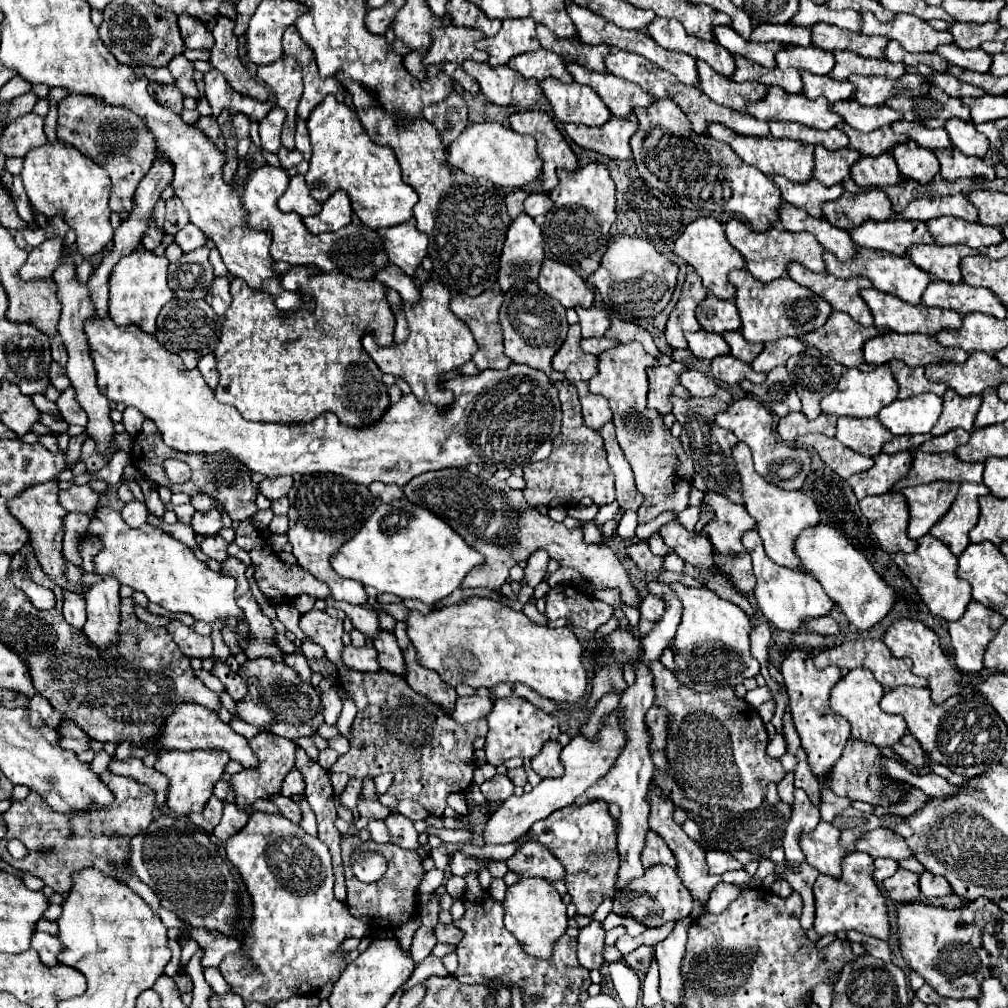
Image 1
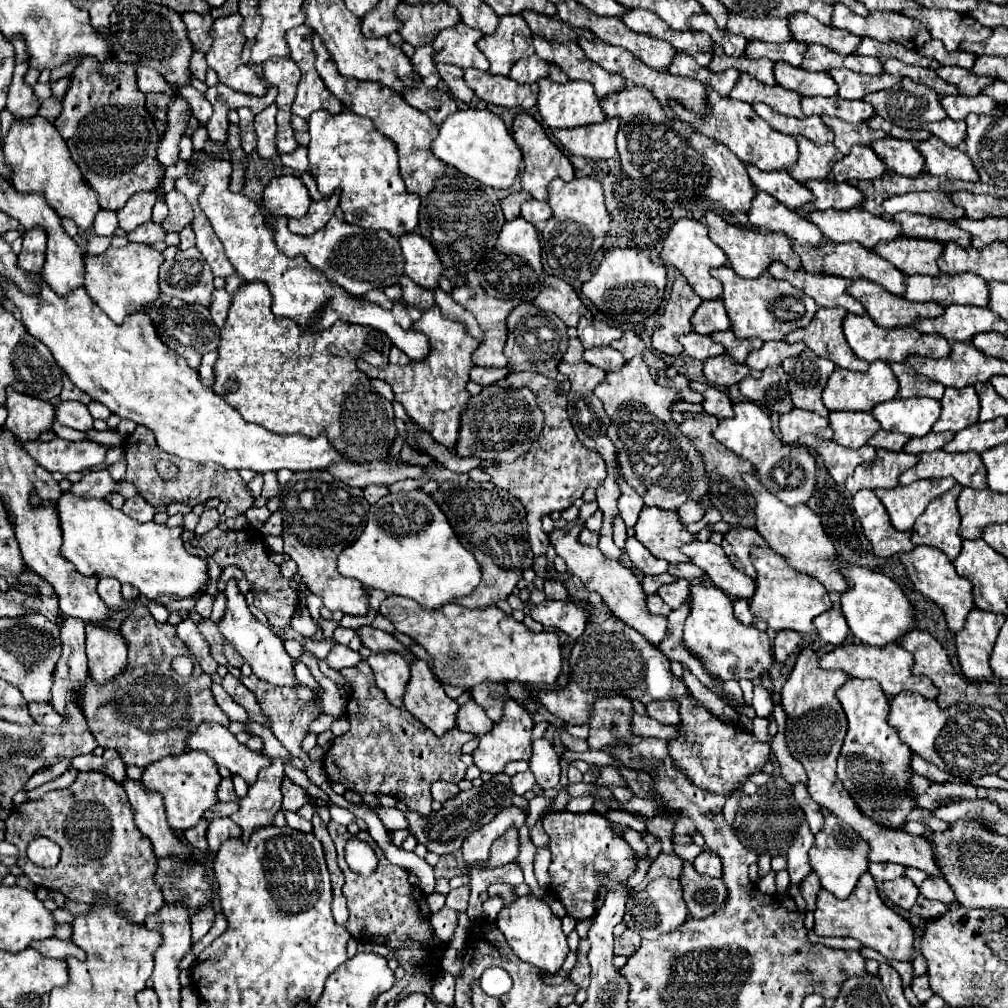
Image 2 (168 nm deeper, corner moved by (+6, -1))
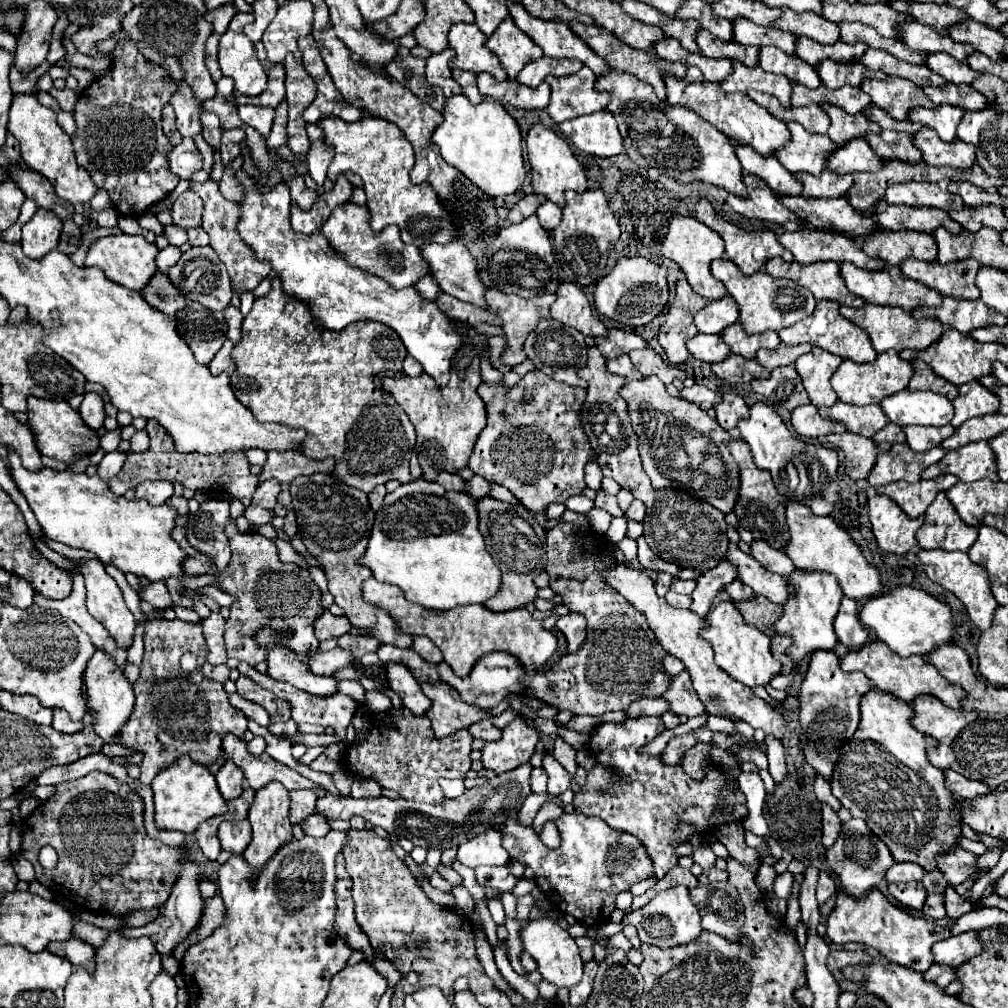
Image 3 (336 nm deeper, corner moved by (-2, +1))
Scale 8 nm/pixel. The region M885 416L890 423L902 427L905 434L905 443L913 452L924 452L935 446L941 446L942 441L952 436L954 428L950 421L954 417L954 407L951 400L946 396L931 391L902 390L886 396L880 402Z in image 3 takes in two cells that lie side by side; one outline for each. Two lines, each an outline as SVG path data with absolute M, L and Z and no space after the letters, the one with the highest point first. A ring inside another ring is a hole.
M902 390L880 402L890 423L900 427L941 427L950 424L954 407L946 396L931 391Z
M951 424L941 427L917 427L908 425L902 427L905 434L905 443L913 452L924 452L935 446L941 446L942 441L952 436L954 428Z

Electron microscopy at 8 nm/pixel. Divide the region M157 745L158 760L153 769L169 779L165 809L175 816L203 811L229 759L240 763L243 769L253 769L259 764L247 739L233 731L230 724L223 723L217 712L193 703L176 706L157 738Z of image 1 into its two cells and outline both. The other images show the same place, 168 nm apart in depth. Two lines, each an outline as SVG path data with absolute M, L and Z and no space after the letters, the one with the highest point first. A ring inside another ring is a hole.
M193 703L176 706L157 738L157 745L159 745L159 751L212 750L226 752L229 759L240 763L243 769L253 769L259 764L258 756L252 751L247 739L233 731L230 724L223 723L217 712L209 711L206 707Z
M212 750L158 751L157 761L153 765L156 772L163 773L169 779L165 809L175 816L187 816L200 813L213 795L216 782L224 775L229 756L226 752Z

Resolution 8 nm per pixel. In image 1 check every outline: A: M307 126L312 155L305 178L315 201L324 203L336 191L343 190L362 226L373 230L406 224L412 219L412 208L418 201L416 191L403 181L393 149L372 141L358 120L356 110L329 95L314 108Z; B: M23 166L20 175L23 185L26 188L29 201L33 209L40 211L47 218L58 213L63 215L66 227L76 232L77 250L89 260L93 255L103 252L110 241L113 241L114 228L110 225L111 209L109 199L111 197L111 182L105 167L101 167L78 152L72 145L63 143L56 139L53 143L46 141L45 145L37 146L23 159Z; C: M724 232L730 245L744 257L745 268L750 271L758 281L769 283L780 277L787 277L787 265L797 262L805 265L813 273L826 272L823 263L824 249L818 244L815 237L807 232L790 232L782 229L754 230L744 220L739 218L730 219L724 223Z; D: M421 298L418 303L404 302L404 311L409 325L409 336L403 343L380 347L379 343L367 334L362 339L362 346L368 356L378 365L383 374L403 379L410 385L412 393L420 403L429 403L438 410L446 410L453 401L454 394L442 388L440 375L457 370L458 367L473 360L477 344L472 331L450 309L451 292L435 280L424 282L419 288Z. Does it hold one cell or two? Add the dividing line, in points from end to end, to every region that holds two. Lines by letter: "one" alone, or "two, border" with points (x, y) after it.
A: one
B: one
C: one
D: one

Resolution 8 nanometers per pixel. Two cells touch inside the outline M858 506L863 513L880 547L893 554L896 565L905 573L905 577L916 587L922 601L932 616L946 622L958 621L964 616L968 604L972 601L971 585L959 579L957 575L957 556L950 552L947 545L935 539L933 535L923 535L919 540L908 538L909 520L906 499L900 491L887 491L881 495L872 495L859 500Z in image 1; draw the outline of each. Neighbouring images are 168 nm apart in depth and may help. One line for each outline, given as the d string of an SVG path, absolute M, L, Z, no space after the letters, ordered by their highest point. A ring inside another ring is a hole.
M900 491L864 497L858 506L886 553L911 553L918 548L917 540L908 538L908 507Z
M923 535L917 542L918 548L914 552L893 554L896 565L916 587L932 616L942 618L946 622L960 620L964 616L968 604L972 601L972 594L970 583L958 578L957 556L951 553L949 547L943 545L942 541L935 539L933 535Z

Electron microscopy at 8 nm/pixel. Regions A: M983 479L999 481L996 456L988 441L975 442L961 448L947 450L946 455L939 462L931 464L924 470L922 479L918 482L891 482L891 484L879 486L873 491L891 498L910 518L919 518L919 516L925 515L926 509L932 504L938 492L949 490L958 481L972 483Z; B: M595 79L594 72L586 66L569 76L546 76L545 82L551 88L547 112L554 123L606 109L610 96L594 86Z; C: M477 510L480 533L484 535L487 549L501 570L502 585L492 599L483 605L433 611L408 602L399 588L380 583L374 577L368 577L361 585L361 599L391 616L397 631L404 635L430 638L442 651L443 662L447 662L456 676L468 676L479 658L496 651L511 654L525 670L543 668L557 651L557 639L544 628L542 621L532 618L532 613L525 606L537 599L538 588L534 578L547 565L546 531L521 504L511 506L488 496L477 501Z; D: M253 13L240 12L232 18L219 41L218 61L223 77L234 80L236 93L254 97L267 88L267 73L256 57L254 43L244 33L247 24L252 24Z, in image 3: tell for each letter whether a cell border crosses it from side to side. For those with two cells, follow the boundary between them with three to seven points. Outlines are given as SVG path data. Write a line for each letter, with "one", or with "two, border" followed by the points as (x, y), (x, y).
A: two, border (922, 479), (930, 479), (946, 473), (952, 473), (959, 480)
B: one
C: two, border (483, 605), (491, 611), (497, 612), (517, 607), (524, 608)
D: one

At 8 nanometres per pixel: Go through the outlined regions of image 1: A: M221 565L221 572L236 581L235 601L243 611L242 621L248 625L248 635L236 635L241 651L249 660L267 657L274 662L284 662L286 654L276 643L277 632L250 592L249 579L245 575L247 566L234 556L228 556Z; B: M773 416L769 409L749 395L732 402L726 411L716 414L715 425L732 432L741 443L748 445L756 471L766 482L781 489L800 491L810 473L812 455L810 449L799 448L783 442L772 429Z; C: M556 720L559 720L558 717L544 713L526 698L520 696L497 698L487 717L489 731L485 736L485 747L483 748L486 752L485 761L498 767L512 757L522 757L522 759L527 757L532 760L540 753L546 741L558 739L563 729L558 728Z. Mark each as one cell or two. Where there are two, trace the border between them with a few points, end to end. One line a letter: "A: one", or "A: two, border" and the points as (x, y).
A: one
B: one
C: one

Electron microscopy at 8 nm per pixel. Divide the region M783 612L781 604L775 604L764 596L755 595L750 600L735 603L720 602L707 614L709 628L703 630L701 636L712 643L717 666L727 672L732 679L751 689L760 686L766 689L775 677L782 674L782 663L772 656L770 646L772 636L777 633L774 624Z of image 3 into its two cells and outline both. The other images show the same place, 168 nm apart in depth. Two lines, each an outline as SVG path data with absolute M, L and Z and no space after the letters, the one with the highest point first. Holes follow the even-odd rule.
M755 595L750 600L735 602L735 606L750 626L764 631L770 638L777 633L774 630L774 624L783 615L784 610L781 604L775 604L764 596Z
M734 601L720 602L707 614L706 619L708 619L709 628L703 630L701 636L712 643L717 666L727 672L732 679L751 689L760 686L766 689L775 677L782 674L782 663L772 656L771 638L764 631L746 623Z

